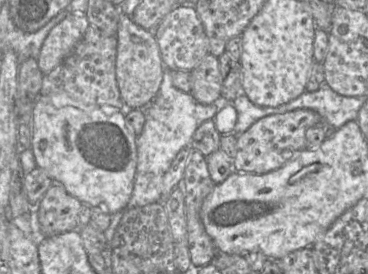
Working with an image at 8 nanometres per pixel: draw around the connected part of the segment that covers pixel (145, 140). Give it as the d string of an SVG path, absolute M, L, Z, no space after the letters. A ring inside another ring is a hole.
M165 67L163 72L163 80L155 98L146 106L136 108L144 111L146 116L146 122L143 131L136 138L138 161L134 179L133 192L127 207L111 215L111 223L109 227L104 231L104 234L106 235L106 238L109 242L111 241L114 232L126 210L131 209L133 207L145 206L148 204L156 203L161 200L163 177L169 169L172 161L182 149L184 149L187 146L190 146L193 134L196 131L196 129L204 121L214 119L217 113L219 112L215 103L208 105L201 104L197 102L190 93L186 93L177 89L173 85L171 73L172 70Z

